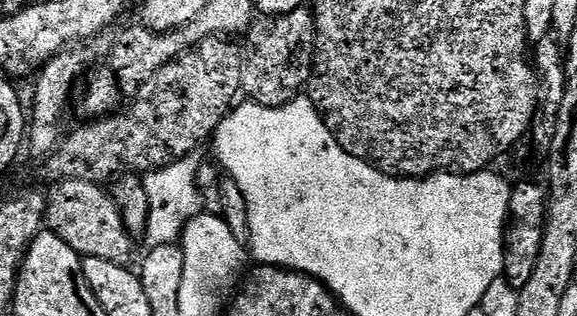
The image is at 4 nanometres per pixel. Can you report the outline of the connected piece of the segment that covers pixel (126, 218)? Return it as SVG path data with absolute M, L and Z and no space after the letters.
M67 178L57 187L57 191L50 203L48 225L53 232L59 233L66 241L73 245L86 245L82 249L85 256L98 257L97 260L117 261L126 253L130 243L128 230L132 233L143 234L149 221L149 210L138 208L136 201L138 187L132 183L115 182L115 195L127 201L122 213L115 199L99 182L89 181L86 178Z

